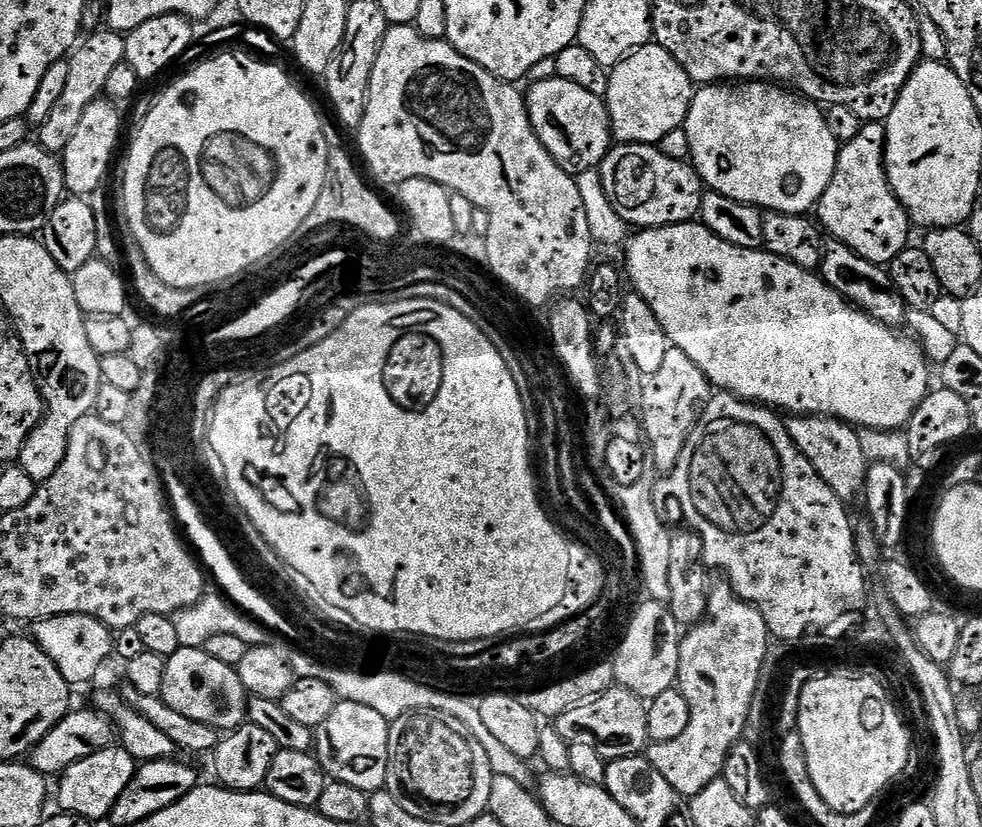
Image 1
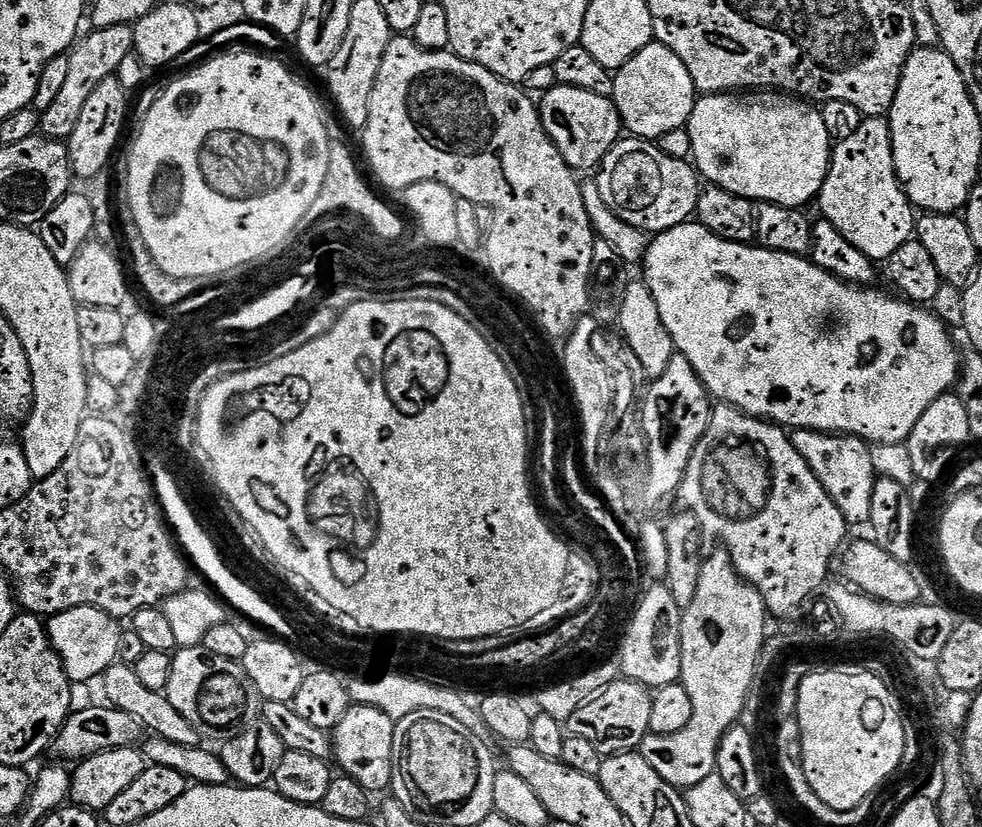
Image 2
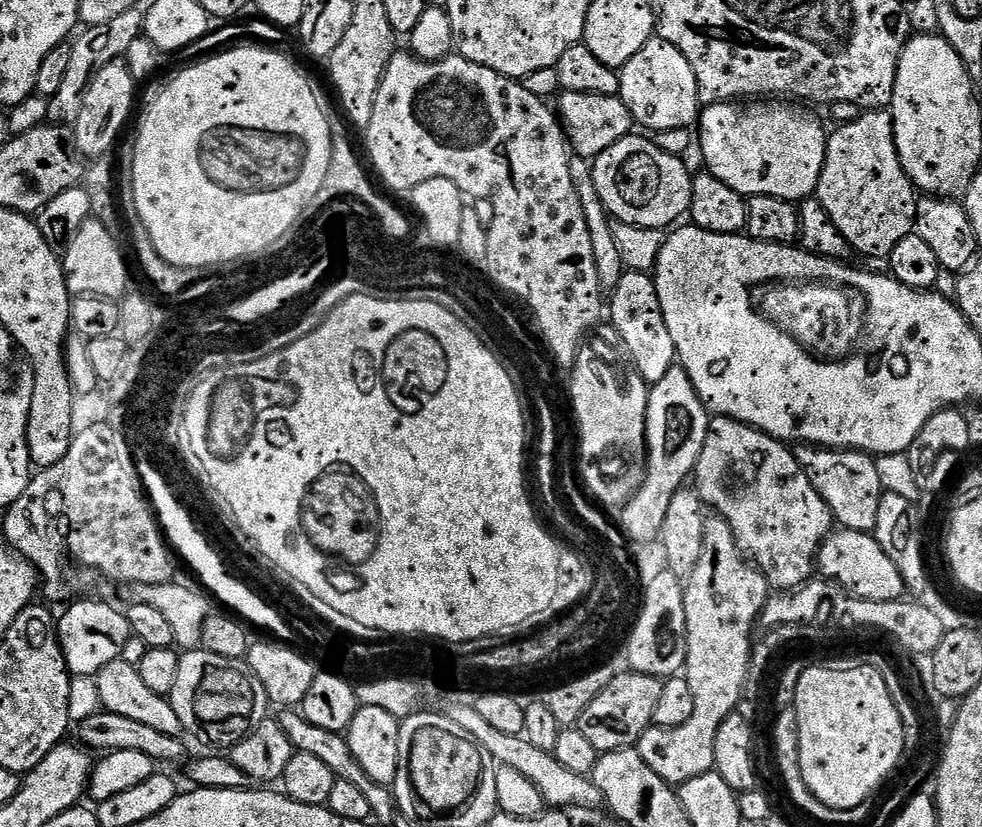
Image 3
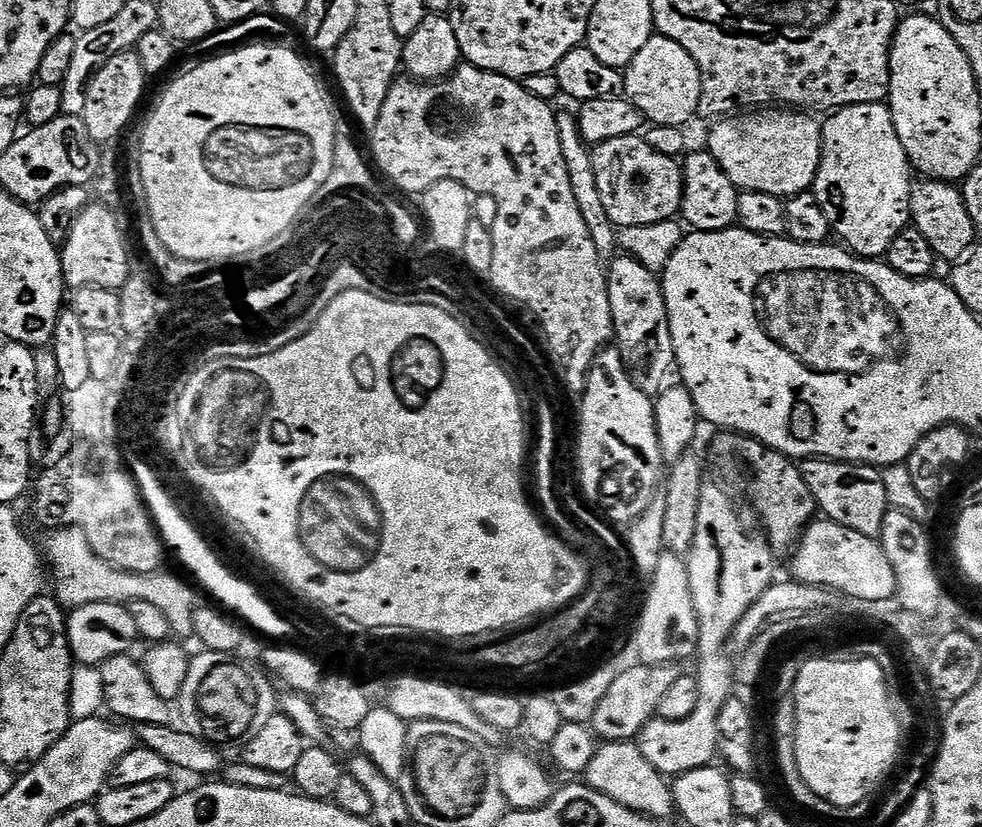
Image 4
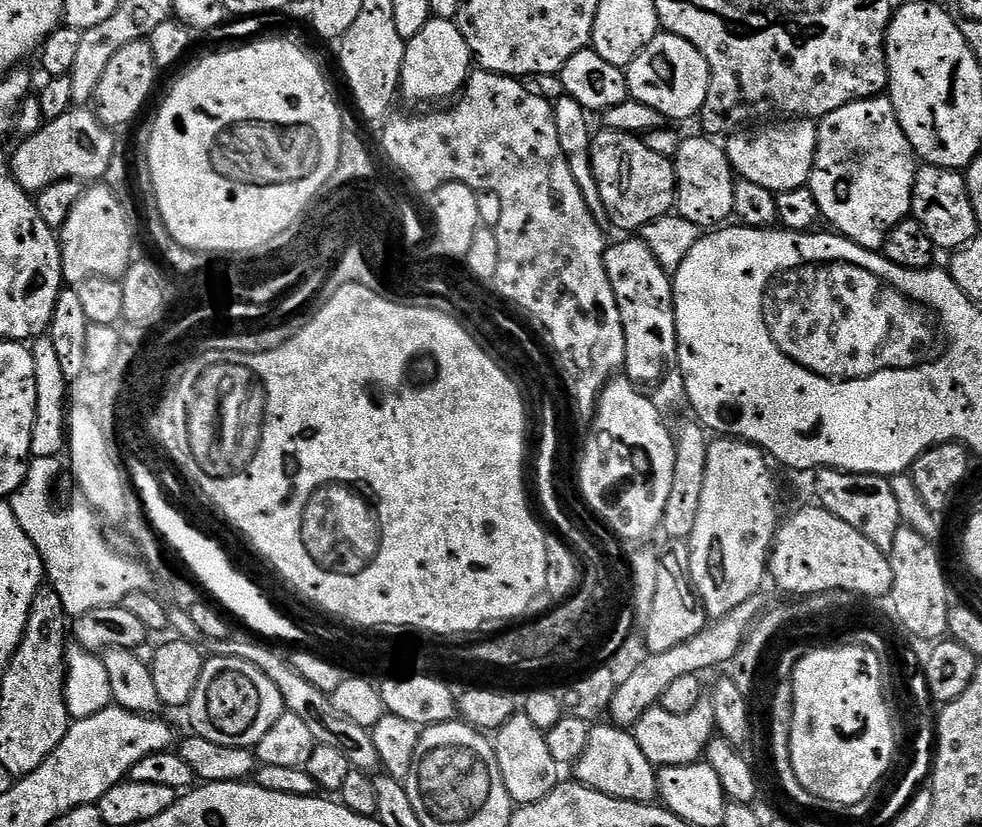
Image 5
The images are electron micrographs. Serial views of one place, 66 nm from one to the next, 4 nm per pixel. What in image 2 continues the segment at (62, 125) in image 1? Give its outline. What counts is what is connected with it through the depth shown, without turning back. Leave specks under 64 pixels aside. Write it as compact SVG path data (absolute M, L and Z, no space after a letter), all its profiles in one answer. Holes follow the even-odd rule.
M127 24L96 28L67 53L70 67L66 69L66 83L62 85L61 92L54 97L54 103L46 106L46 110L40 113L39 135L46 137L47 140L61 142L66 142L72 137L90 94L98 90L103 80L111 80L115 77L122 58L133 55L132 34L133 29Z

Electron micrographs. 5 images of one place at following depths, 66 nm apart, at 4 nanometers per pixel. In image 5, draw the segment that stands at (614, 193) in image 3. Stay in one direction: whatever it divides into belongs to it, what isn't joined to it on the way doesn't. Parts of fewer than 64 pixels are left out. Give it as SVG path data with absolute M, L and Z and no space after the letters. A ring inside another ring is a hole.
M600 130L592 137L592 166L602 202L608 211L611 223L617 228L636 228L643 230L647 224L669 215L676 206L676 165L672 160L654 154L644 145L643 139L636 134L617 135L611 130Z

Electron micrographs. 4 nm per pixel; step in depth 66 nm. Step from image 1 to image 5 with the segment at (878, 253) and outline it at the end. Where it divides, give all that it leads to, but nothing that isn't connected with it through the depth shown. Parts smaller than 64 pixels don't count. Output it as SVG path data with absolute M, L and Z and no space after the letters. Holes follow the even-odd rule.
M887 95L855 100L823 117L814 132L814 151L810 163L812 173L807 187L814 194L817 213L821 217L825 216L833 224L831 227L847 240L853 240L863 248L883 249L890 230L909 219L918 157L910 146Z

